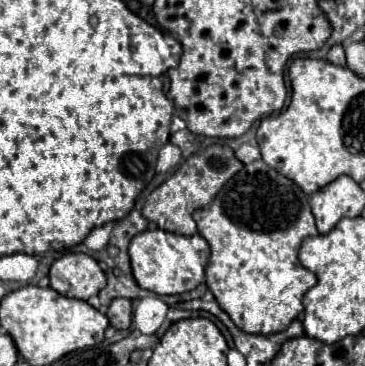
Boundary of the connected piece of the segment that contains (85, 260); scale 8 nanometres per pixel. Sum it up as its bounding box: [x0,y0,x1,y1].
[49,253,107,301]

